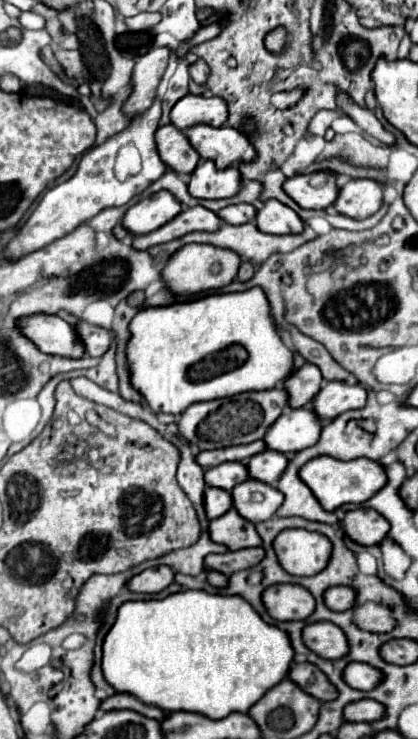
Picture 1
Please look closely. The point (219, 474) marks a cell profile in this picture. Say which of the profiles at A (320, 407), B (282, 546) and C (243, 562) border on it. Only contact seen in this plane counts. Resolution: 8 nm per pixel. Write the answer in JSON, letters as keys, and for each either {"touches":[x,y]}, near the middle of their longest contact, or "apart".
{"A":"apart","B":"apart","C":"apart"}

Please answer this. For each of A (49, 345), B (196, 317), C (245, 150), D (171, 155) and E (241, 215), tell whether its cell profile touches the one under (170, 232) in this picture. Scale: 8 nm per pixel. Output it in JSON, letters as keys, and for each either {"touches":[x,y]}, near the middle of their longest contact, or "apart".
{"A":"apart","B":"apart","C":"apart","D":"apart","E":{"touches":[218,217]}}

